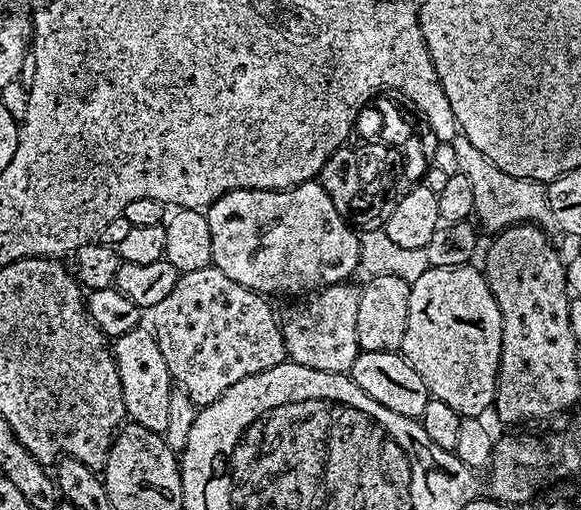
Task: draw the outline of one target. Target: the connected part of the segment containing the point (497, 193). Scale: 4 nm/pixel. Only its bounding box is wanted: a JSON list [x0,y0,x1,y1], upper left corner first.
[453,133,550,233]

